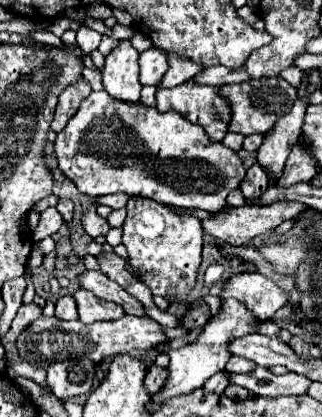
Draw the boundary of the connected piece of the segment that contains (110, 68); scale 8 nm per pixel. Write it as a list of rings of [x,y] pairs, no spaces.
[[[120,41],[120,45],[106,57],[102,81],[110,97],[124,103],[140,101],[142,85],[138,81],[138,51],[130,41]]]

